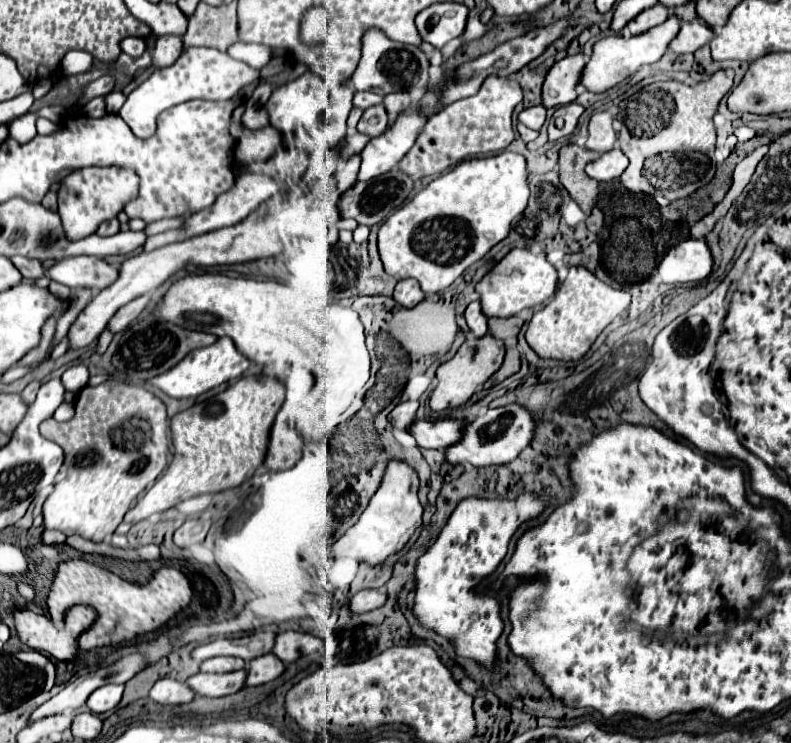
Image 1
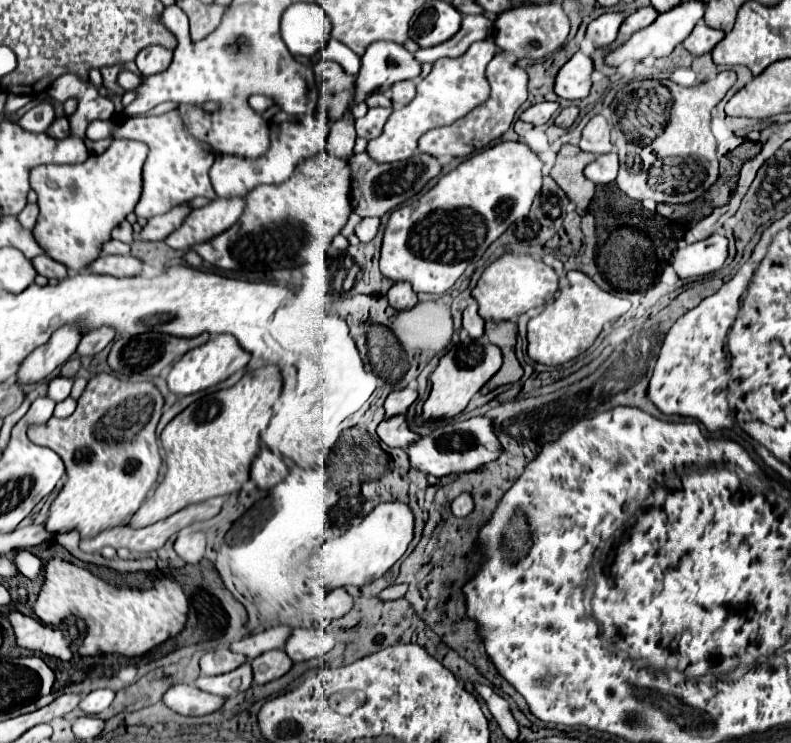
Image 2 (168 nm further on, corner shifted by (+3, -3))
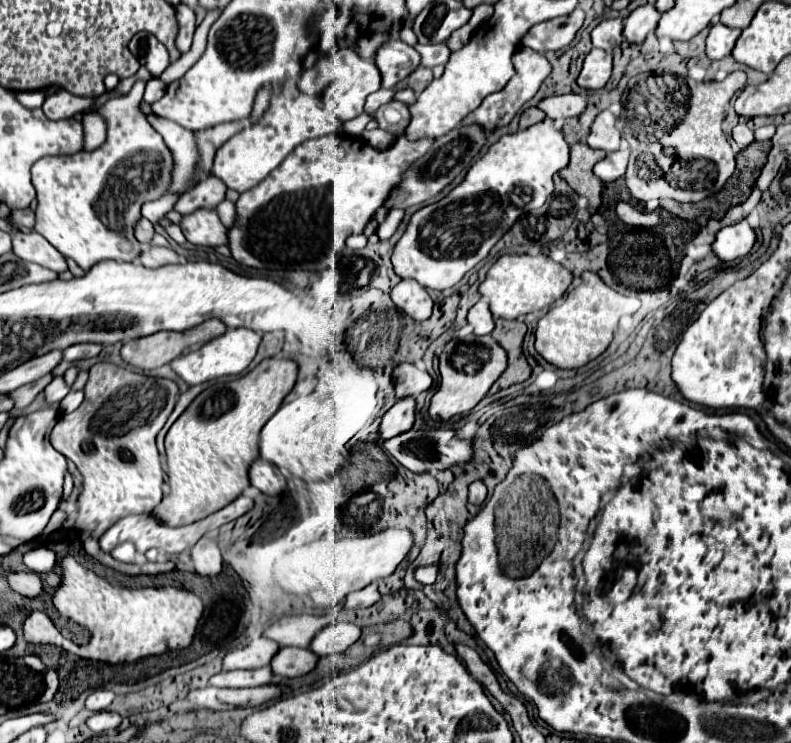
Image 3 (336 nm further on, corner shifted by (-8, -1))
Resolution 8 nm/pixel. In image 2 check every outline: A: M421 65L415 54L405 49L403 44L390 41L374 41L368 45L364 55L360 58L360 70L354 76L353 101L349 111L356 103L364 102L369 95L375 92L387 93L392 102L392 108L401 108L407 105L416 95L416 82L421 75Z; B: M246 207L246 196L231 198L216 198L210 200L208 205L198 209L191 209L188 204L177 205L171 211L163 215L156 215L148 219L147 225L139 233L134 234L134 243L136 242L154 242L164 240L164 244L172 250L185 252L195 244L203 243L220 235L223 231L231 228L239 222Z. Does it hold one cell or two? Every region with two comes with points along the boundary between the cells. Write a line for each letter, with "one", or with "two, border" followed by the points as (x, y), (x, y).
A: two, border (416, 81), (414, 79), (400, 80), (387, 92)
B: two, border (192, 209), (182, 223), (163, 239)

